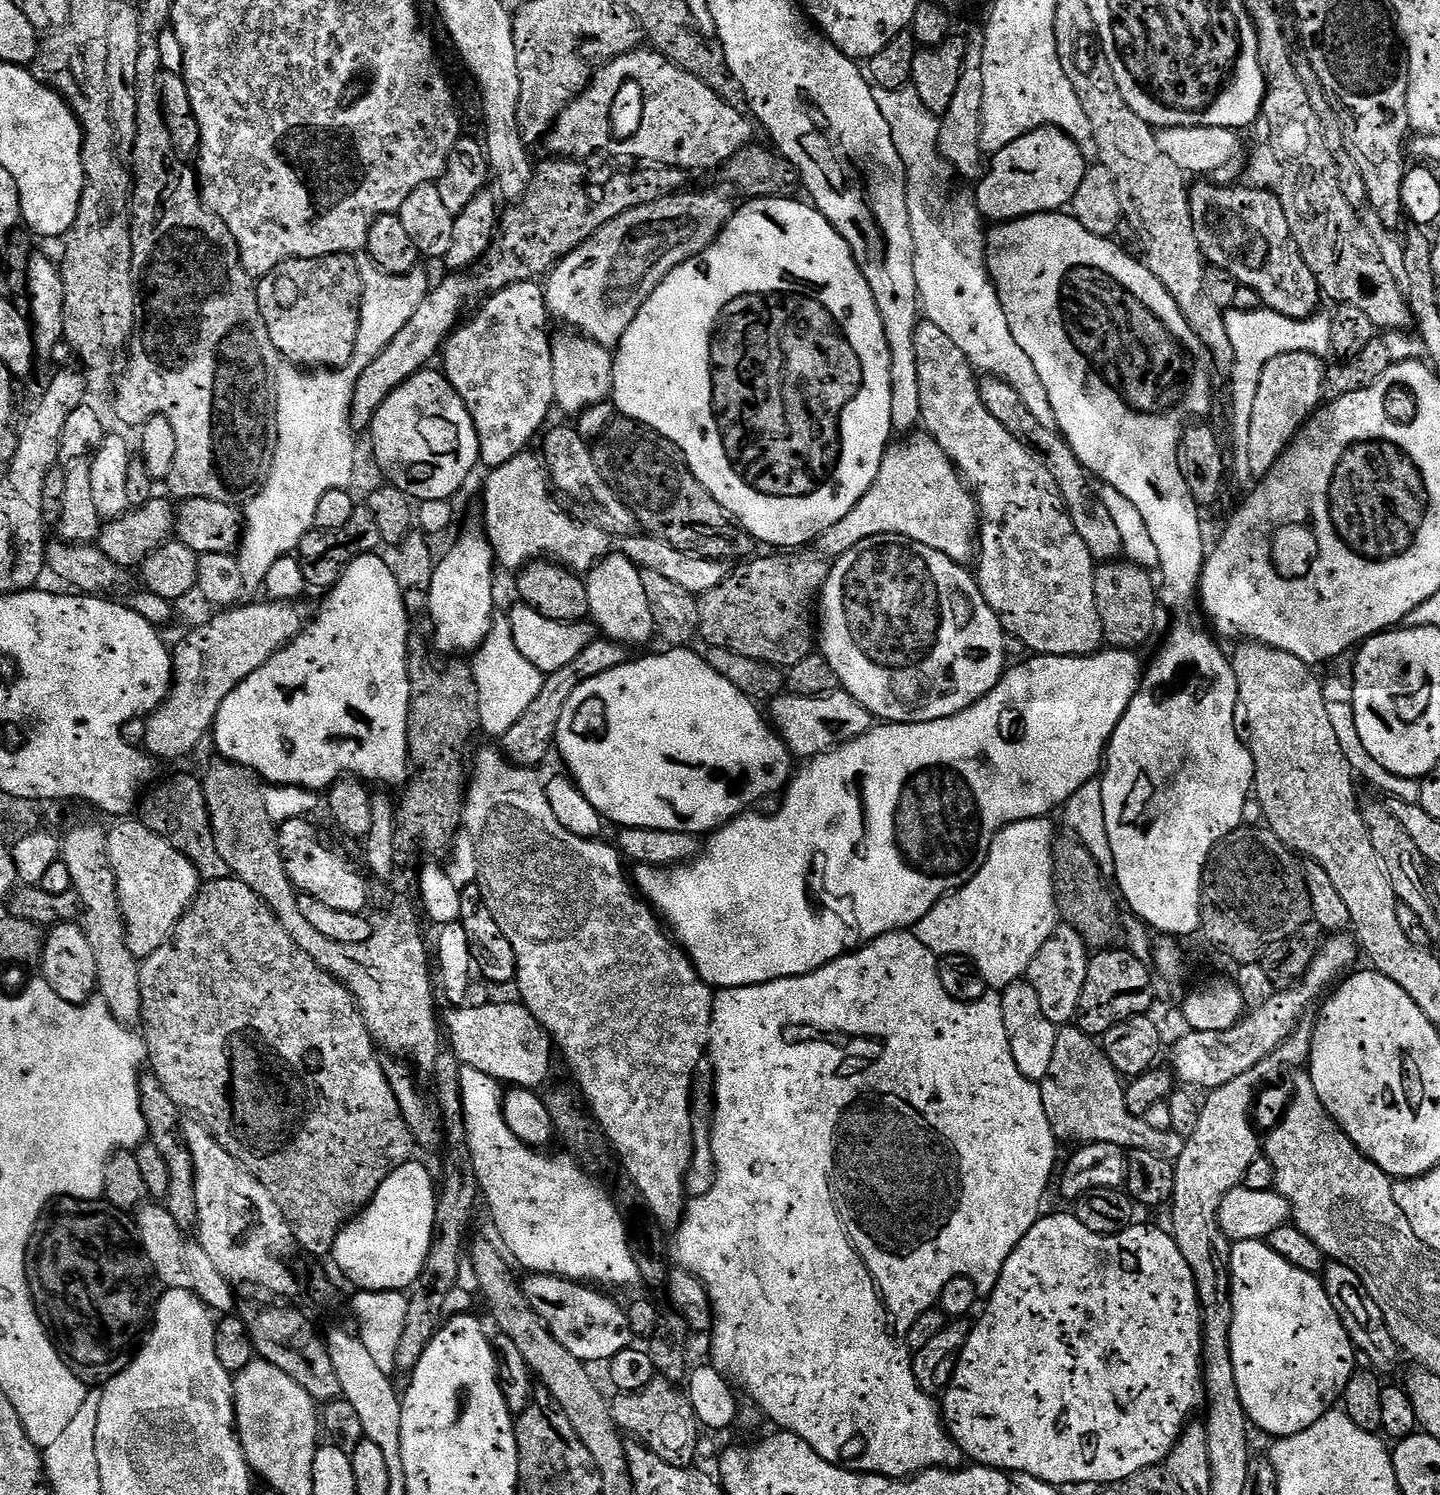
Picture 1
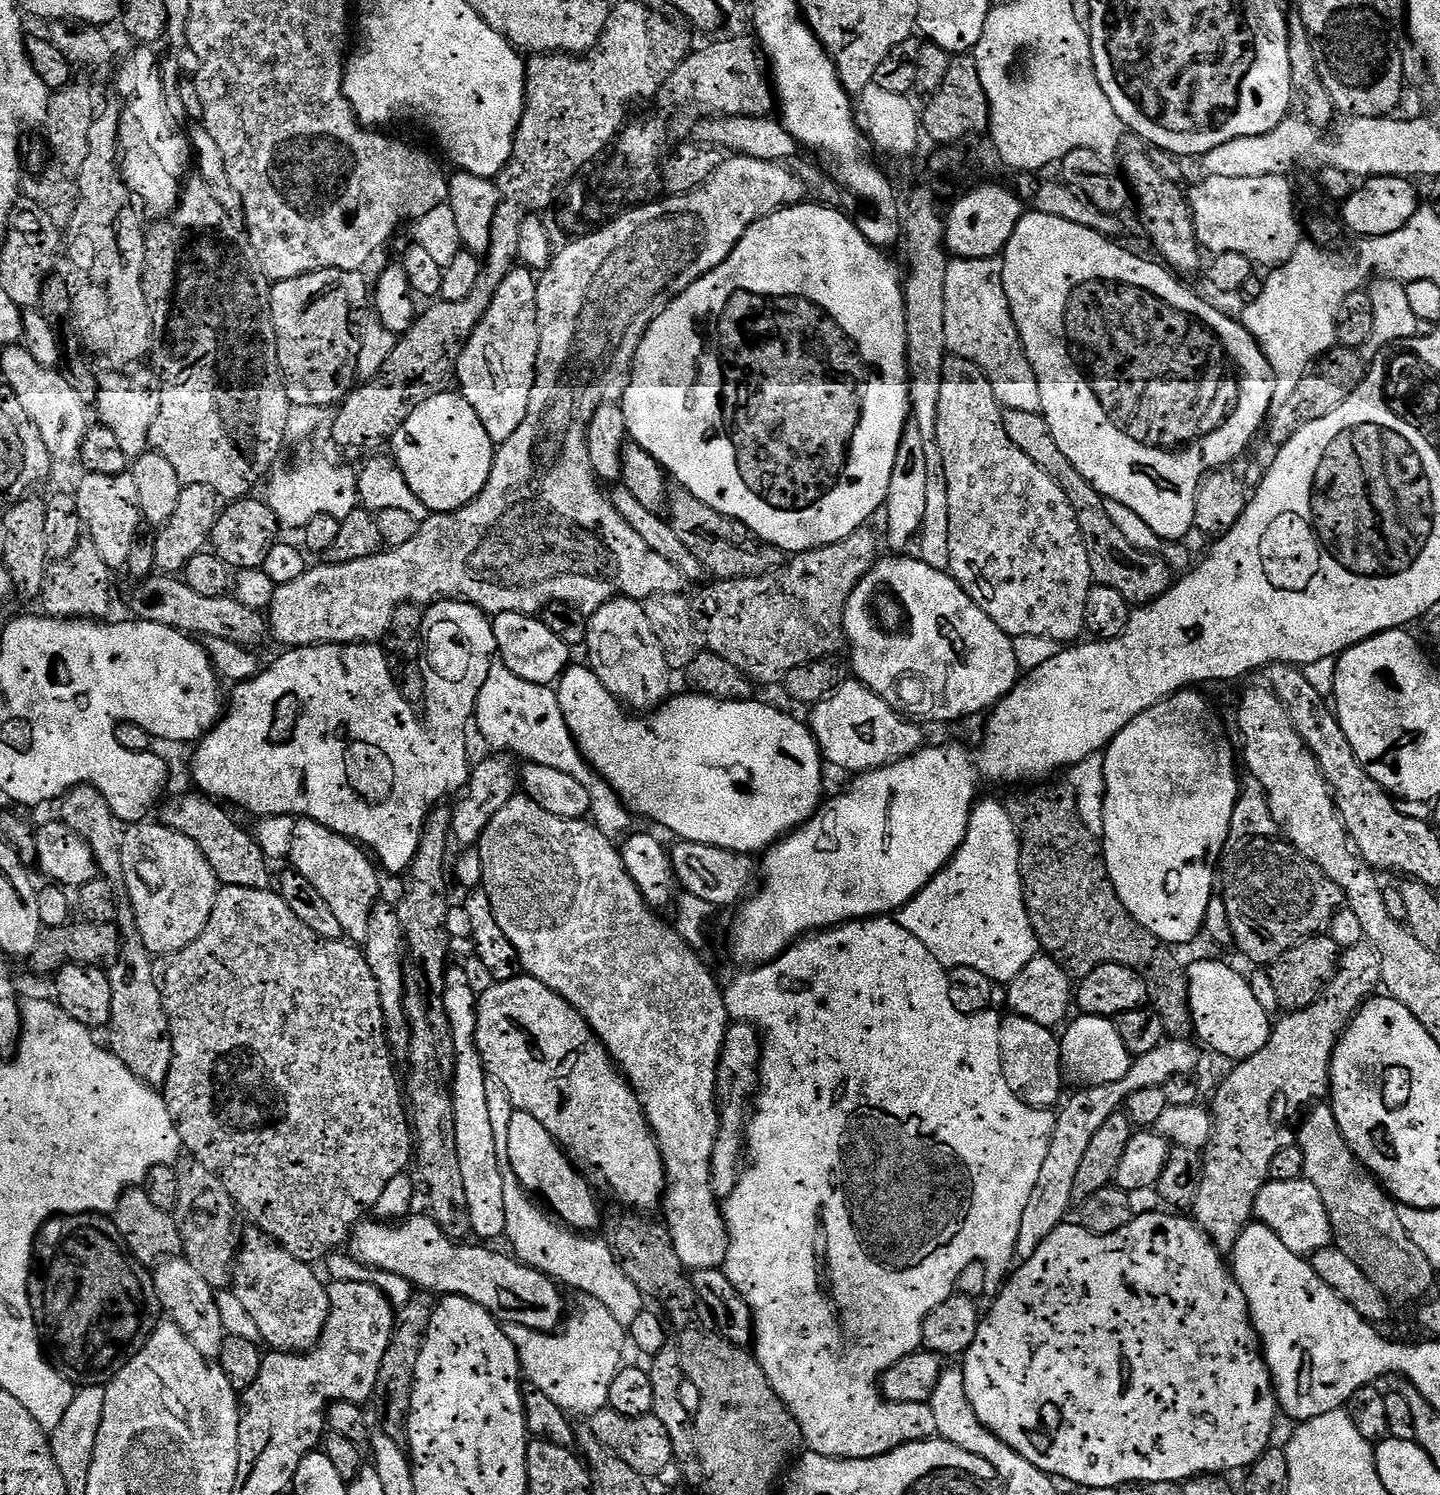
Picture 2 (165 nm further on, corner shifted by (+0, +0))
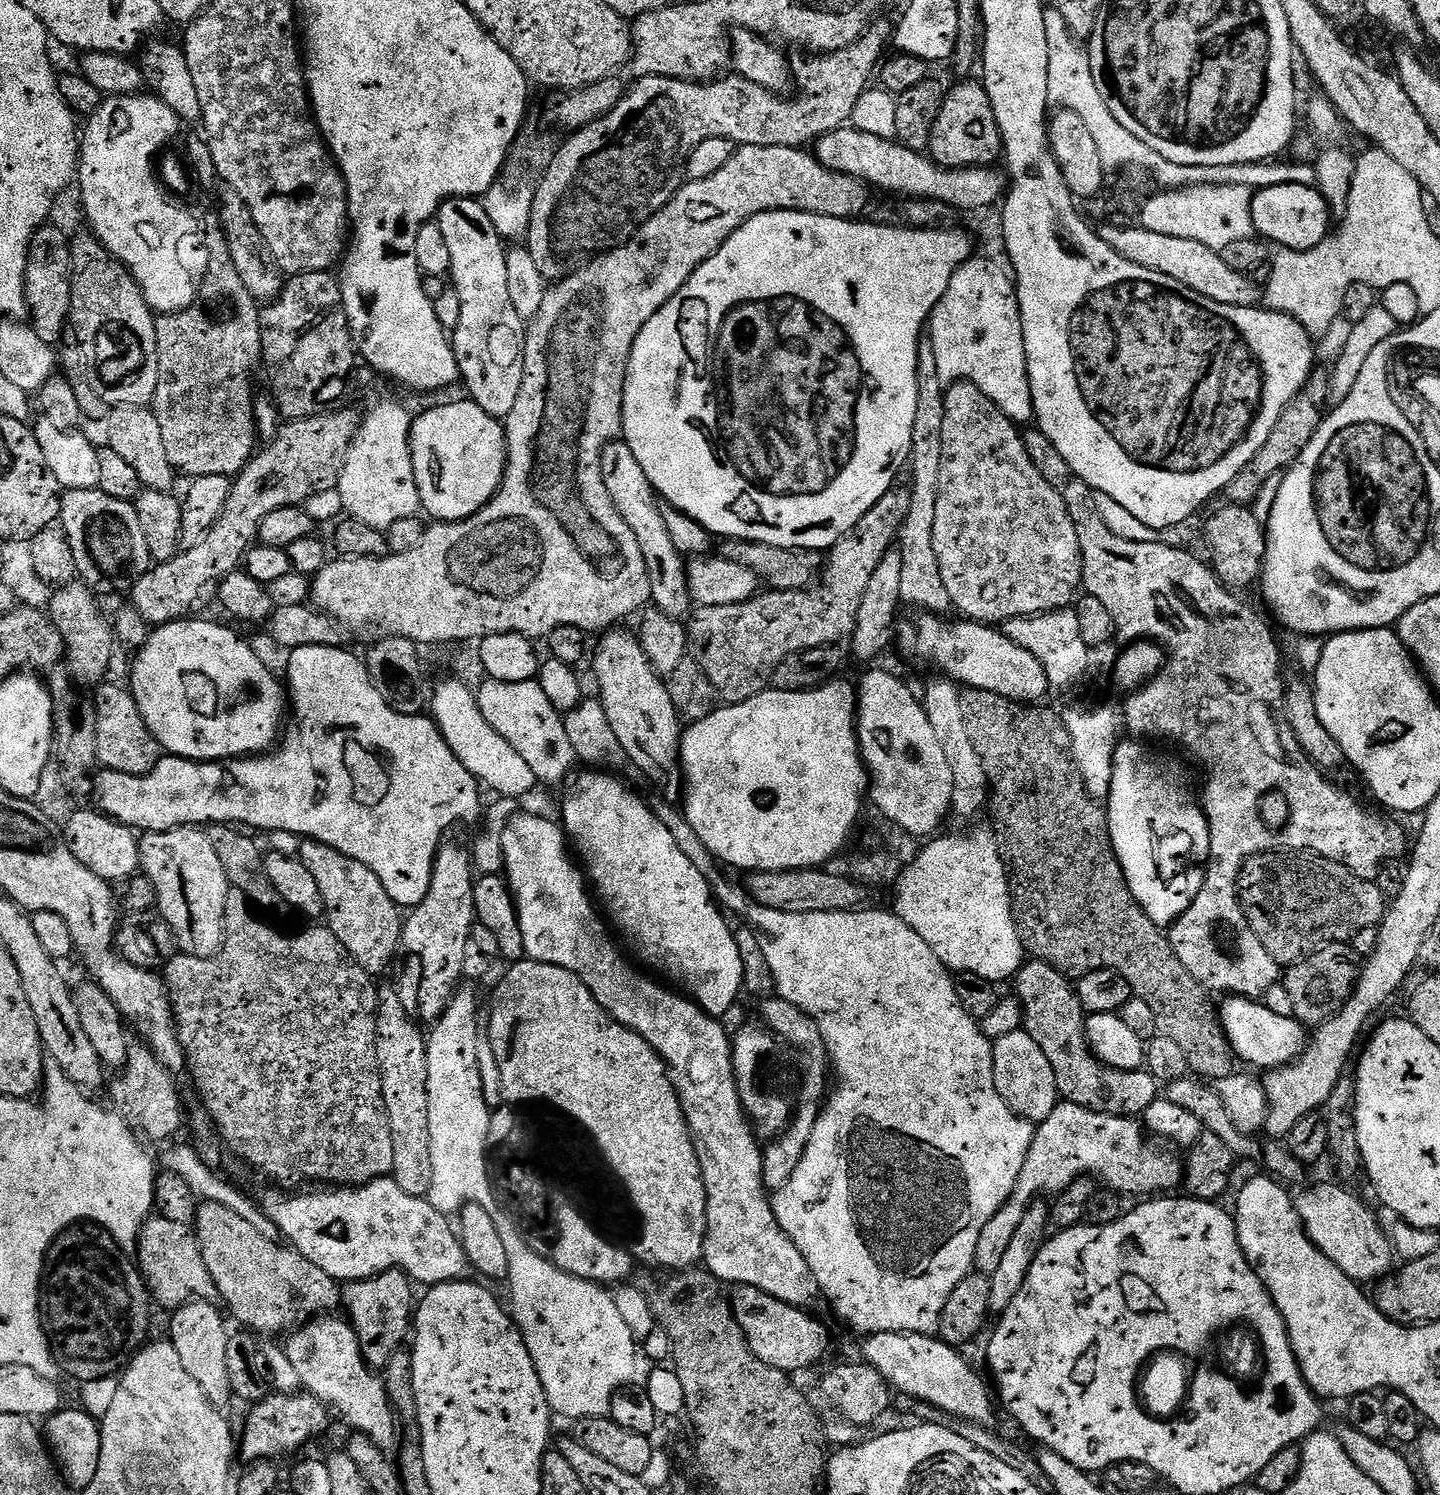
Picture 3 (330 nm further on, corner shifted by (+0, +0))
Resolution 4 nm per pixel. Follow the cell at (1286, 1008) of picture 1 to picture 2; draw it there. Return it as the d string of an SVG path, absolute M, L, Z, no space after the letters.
M1188 1038L1165 1039L1163 1044L1150 1050L1150 1054L1135 1057L1129 1073L1121 1081L1110 1082L1109 1085L1081 1087L1072 1092L1073 1096L1069 1100L1067 1097L1063 1101L1062 1107L1055 1113L1054 1134L1050 1134L1050 1150L1046 1150L1042 1171L1038 1174L1038 1183L1030 1194L1030 1202L1022 1214L1022 1227L1018 1229L1016 1254L1021 1261L1029 1260L1034 1250L1038 1250L1038 1246L1042 1246L1042 1242L1046 1242L1046 1238L1054 1234L1058 1225L1065 1223L1067 1216L1064 1215L1067 1214L1068 1207L1072 1208L1074 1204L1071 1195L1078 1166L1081 1165L1090 1140L1098 1128L1111 1115L1125 1107L1130 1094L1136 1094L1138 1090L1146 1088L1159 1088L1175 1075L1191 1077L1195 1073L1195 1068L1200 1064L1200 1052L1192 1042Z

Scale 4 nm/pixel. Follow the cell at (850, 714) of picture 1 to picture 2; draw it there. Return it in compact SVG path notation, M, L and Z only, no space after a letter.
M849 678L845 684L844 681L837 683L836 691L831 692L825 700L811 705L810 712L810 727L820 747L821 757L829 765L832 763L836 768L845 768L851 774L887 768L896 760L913 756L925 743L919 723L897 712L855 678Z

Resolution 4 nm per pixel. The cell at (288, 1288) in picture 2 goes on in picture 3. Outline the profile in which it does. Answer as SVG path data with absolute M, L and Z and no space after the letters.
M316 1318L295 1329L283 1345L286 1358L294 1365L300 1388L307 1395L317 1396L329 1409L340 1411L340 1416L359 1435L367 1436L385 1450L398 1444L398 1421L392 1403L384 1389L383 1379L364 1361L356 1331L347 1319Z

